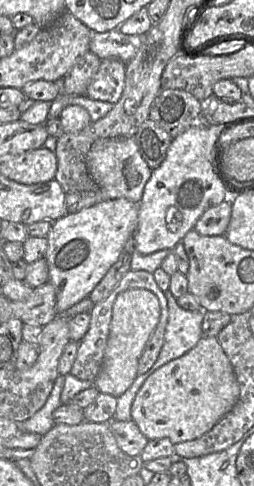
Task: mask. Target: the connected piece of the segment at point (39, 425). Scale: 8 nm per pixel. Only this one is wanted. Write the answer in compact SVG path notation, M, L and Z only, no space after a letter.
M59 374L44 406L29 419L19 423L20 432L37 433L43 436L55 425L52 415L55 409L62 404L61 392L64 387L64 381L64 375Z

